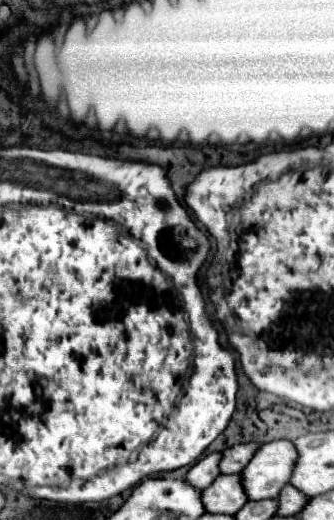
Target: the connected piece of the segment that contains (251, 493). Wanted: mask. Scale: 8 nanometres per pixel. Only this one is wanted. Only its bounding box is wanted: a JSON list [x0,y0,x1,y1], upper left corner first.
[243,441,297,501]

